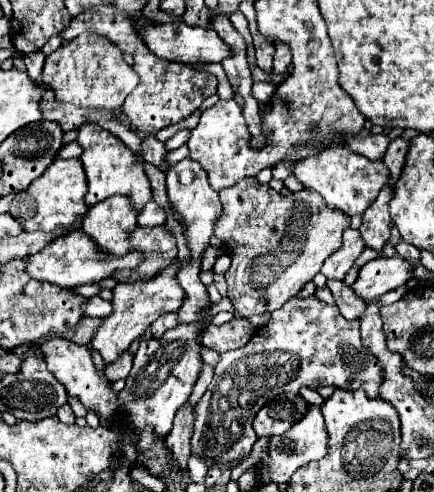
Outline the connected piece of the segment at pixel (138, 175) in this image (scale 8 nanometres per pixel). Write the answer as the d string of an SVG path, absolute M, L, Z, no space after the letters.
M83 124L79 128L77 142L83 146L81 162L87 174L87 194L85 194L85 204L93 206L109 196L121 194L131 198L131 206L135 212L141 212L145 204L151 200L151 184L147 180L147 174L143 172L139 160L135 154L111 132L103 130L97 124Z

